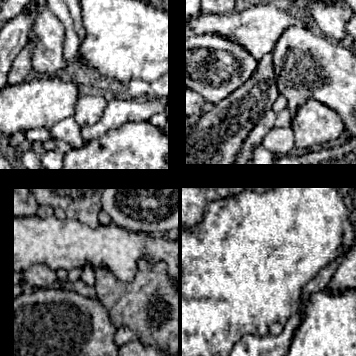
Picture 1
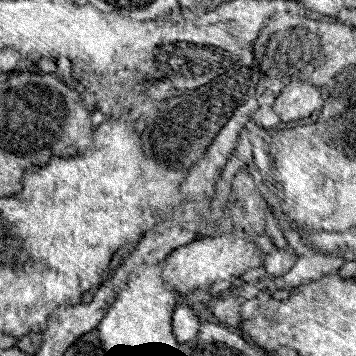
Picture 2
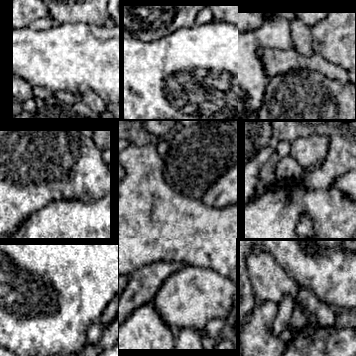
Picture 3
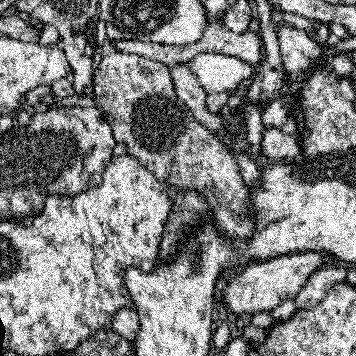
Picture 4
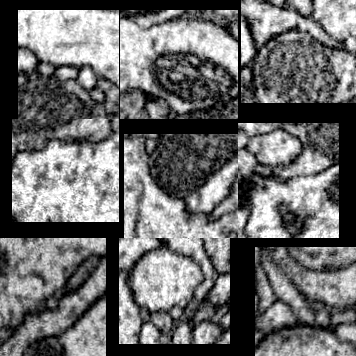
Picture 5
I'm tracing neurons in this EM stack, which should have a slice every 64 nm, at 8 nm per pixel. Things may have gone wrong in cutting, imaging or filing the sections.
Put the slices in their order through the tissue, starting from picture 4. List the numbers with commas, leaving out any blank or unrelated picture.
4, 1, 2, 5, 3

